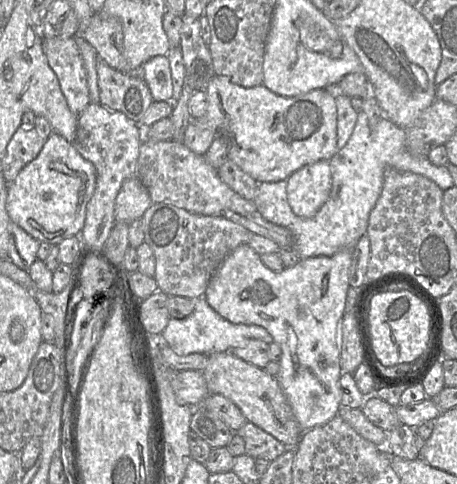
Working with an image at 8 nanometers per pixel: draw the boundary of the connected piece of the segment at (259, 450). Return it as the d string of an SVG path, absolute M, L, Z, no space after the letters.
M248 421L235 433L244 440L245 454L255 459L265 458L271 462L288 450L288 448L282 442Z

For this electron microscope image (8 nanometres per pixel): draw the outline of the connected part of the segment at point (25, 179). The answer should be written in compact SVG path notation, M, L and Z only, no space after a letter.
M53 133L38 156L19 172L13 182L8 184L6 210L11 221L39 242L59 245L69 237L80 236L86 219L86 206L94 193L95 184L94 165L83 158L72 143Z

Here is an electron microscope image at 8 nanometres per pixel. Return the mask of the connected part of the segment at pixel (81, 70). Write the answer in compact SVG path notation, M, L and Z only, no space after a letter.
M75 37L43 38L42 49L58 78L69 109L79 116L91 101L86 70Z

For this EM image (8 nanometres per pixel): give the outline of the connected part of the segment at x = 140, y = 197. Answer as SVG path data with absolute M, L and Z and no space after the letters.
M135 175L126 178L115 199L115 220L131 223L141 218L151 204L149 192L139 177Z

